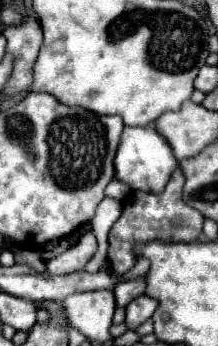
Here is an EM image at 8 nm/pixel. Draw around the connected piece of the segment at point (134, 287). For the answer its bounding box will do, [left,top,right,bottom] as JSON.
[114,277,146,307]

